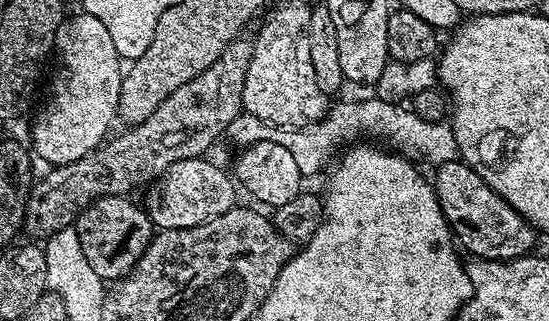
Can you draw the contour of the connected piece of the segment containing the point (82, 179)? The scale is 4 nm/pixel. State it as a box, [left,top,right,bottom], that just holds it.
[24,36,253,240]

